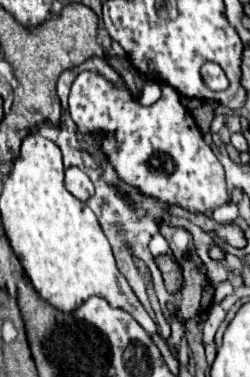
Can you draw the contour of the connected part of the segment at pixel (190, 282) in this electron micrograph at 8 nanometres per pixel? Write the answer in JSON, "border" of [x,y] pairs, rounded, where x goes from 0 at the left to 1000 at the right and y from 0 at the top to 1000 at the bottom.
{"border":[[[648,594],[640,615],[648,615],[648,626],[664,626],[664,637],[688,658],[688,679],[728,716],[728,759],[720,759],[712,785],[720,785],[720,828],[752,849],[792,833],[808,764],[832,748],[824,711],[784,674],[768,626],[744,610],[680,605],[680,599]]]}

